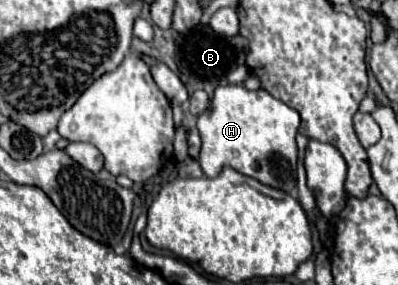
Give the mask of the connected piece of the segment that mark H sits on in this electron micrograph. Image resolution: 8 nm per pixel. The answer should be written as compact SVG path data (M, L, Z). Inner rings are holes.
M221 85L215 89L209 109L197 119L201 137L199 163L207 177L217 177L225 165L265 185L295 193L297 187L297 143L299 113L267 91L249 91L243 85Z

